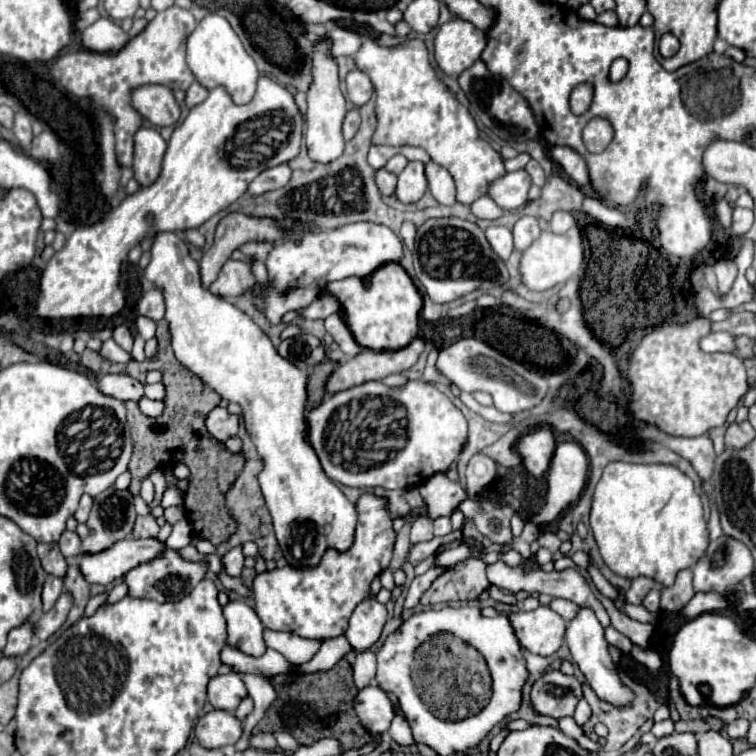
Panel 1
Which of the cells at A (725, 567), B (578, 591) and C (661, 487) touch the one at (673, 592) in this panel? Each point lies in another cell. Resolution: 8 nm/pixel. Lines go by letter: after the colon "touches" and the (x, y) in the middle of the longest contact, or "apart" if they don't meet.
A: touches (692, 580)
B: apart
C: touches (675, 577)

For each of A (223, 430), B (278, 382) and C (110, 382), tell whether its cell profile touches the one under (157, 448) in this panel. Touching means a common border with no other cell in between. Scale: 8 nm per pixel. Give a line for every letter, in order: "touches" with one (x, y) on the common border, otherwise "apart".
A: touches (207, 428)
B: touches (187, 367)
C: touches (125, 373)

